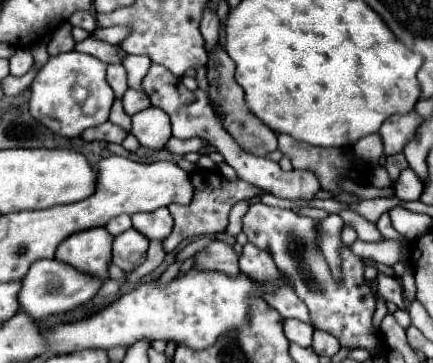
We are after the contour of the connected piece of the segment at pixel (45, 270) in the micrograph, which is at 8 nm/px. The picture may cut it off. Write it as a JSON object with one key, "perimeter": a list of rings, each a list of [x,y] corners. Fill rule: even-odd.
{"perimeter":[[[42,259],[42,261],[34,263],[34,267],[30,267],[30,271],[26,273],[26,279],[22,279],[22,287],[18,291],[18,303],[20,303],[22,313],[26,313],[34,321],[38,321],[38,319],[66,313],[66,311],[90,301],[98,289],[100,289],[100,283],[94,281],[90,275],[84,275],[56,259]]]}

